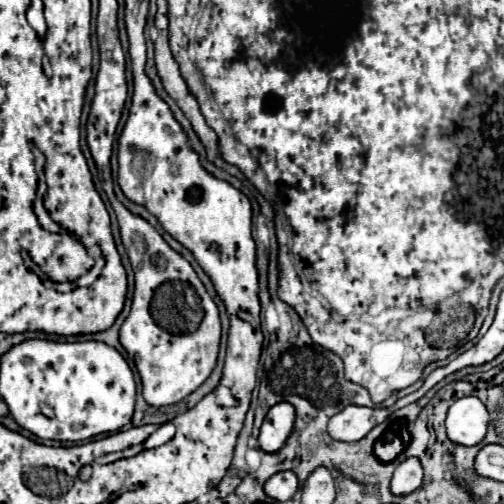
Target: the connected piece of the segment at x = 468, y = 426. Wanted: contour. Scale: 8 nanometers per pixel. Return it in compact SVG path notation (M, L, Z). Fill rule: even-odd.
M462 397L454 401L446 417L448 439L456 445L478 445L488 427L488 411L478 397Z

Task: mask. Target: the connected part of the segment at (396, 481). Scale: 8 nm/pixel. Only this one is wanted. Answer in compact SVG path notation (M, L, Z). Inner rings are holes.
M410 457L396 467L394 477L390 481L390 491L392 491L392 495L408 495L408 493L414 493L416 489L420 489L420 485L422 485L420 461Z

